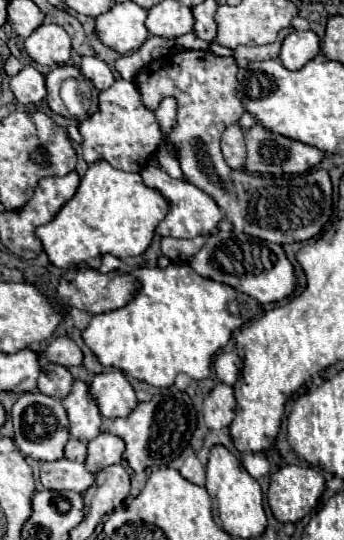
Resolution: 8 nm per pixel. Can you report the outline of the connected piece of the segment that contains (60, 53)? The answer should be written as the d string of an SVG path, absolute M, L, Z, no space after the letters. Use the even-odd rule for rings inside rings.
M41 25L25 39L25 51L39 65L63 65L71 55L71 41L63 27Z

